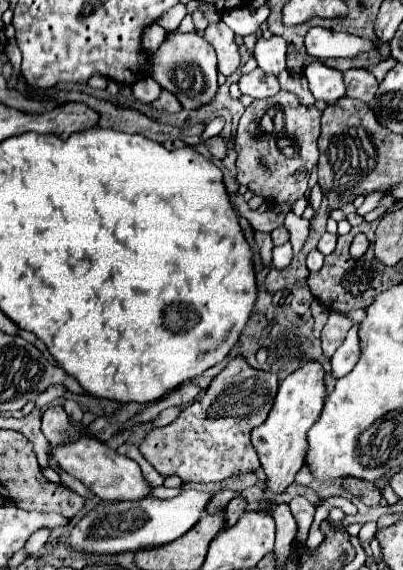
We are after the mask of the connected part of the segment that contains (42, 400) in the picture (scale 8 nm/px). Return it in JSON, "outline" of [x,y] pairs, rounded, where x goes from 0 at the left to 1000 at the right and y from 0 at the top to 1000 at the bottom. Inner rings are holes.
{"outline":[[[127,675],[117,679],[117,686],[107,686],[107,693],[97,693],[97,700],[87,704],[97,714],[112,714],[112,711],[127,711],[141,696],[151,696],[161,689],[161,679],[156,675]]]}

